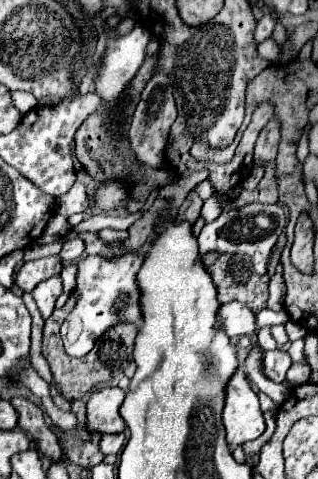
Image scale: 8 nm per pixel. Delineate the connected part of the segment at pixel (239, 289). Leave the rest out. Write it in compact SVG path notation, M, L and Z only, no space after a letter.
M217 255L217 259L211 265L205 265L205 269L211 273L211 279L219 289L219 301L245 301L253 313L259 313L265 307L269 297L269 275L255 273L247 255Z

